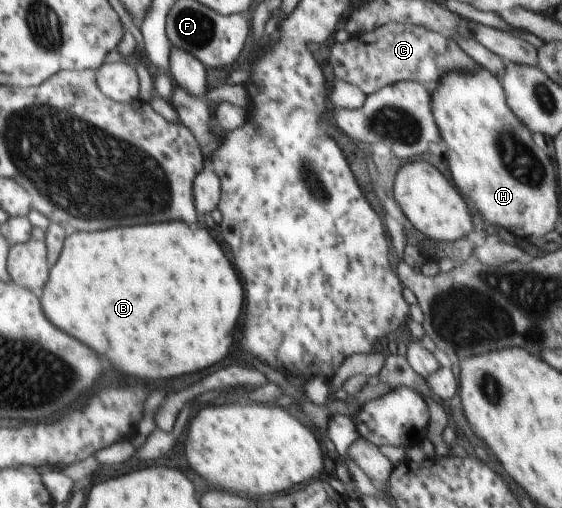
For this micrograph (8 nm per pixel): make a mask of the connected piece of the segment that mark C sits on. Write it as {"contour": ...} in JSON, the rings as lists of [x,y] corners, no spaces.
{"contour":[[[399,22],[362,31],[344,43],[335,42],[330,64],[337,78],[357,86],[366,96],[382,87],[407,80],[434,90],[439,78],[448,71],[474,72],[479,68],[455,40],[415,24]]]}

